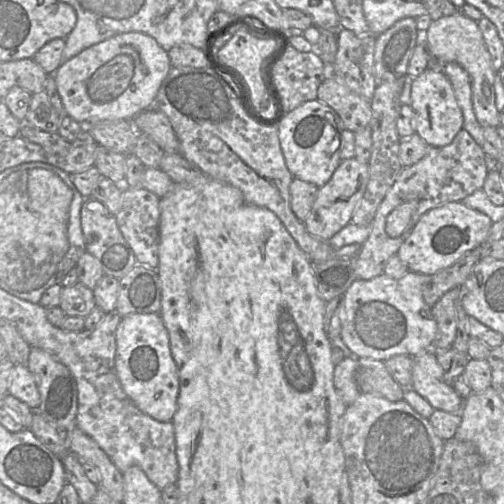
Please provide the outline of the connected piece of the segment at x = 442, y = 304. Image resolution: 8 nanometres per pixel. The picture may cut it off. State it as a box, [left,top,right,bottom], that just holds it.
[432,288,467,349]

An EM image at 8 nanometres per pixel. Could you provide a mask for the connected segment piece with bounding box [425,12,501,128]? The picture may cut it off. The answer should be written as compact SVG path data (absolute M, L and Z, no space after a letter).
M461 12L433 20L425 32L425 45L430 55L438 63L455 62L469 74L471 79L472 104L479 124L497 127L501 125L499 110L496 106L496 70L488 52L478 23Z

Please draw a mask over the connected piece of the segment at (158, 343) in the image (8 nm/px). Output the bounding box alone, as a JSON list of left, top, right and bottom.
[115,313,179,422]

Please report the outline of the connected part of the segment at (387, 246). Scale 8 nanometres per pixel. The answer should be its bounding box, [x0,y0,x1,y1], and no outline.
[352,129,491,280]

